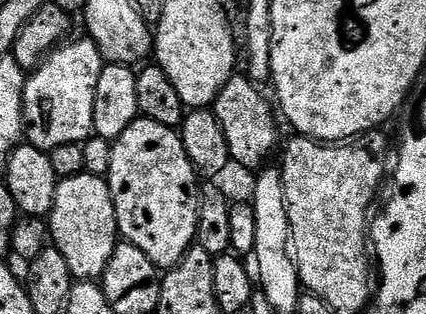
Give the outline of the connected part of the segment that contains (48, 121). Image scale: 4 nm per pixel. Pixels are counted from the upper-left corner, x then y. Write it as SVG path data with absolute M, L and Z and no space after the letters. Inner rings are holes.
M82 37L78 43L68 42L58 48L33 74L25 80L25 106L23 108L23 135L28 146L43 152L54 151L61 145L84 144L93 135L93 110L95 109L95 85L99 85L99 73L106 67L101 50L93 40Z

